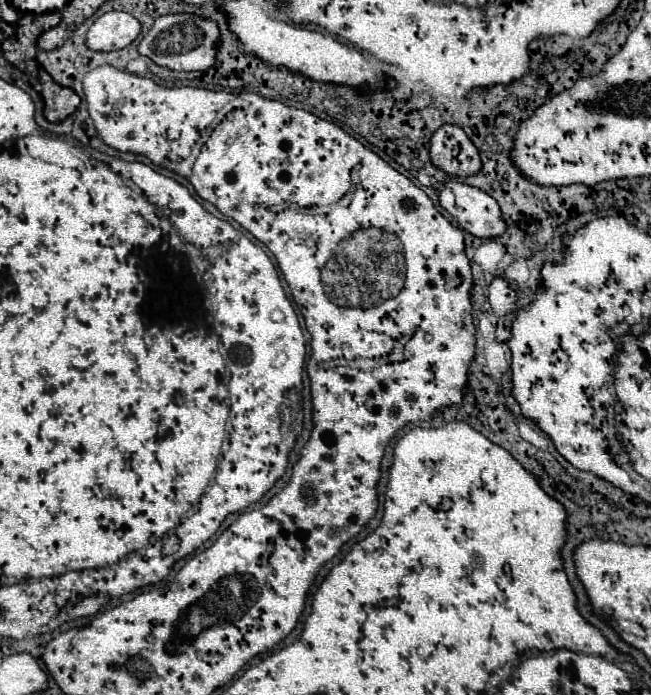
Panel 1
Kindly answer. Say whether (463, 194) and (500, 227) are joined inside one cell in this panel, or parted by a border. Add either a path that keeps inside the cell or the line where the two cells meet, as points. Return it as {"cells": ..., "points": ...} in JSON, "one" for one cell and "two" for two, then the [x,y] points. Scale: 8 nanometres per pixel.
{"cells":"one","points":[[463,195]]}

